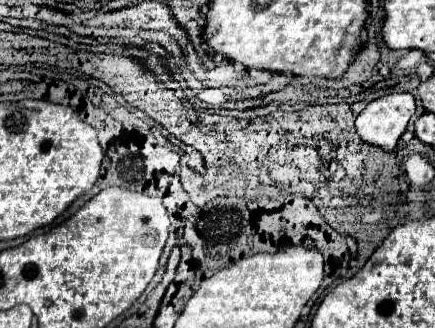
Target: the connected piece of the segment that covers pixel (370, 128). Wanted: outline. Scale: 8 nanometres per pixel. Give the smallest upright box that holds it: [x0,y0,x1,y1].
[355,93,415,151]

